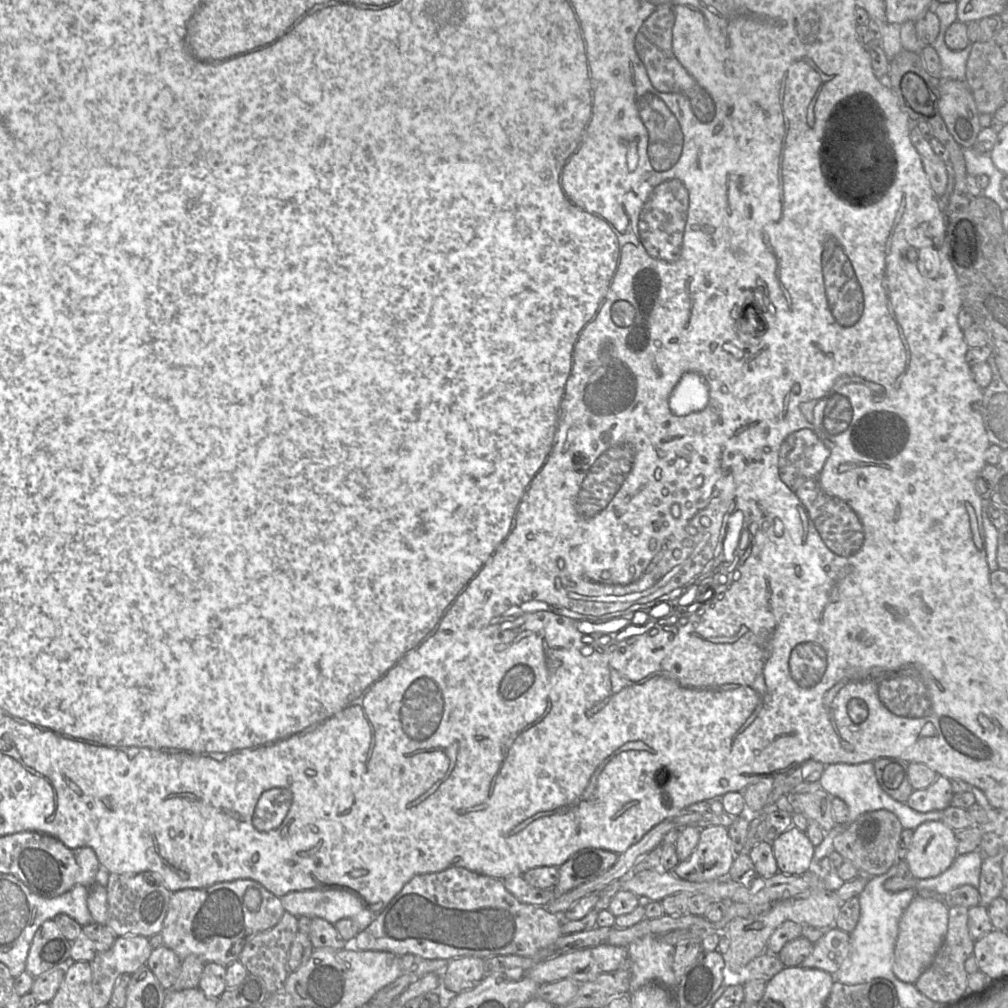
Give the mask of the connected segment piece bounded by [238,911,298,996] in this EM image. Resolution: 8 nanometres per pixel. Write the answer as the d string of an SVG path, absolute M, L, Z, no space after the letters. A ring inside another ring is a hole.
M285 911L274 927L250 937L239 954L238 960L247 968L248 972L263 979L269 996L284 991L284 984L290 973L288 966L290 947L297 932L298 917Z

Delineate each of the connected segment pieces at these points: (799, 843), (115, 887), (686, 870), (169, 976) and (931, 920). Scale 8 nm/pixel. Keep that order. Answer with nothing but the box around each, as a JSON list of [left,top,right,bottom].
[[772,826,815,875],[106,872,172,937],[671,826,736,882],[145,945,182,990],[893,895,948,984]]

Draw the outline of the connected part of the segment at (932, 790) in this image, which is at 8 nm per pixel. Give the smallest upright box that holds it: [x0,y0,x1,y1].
[906,775,953,812]

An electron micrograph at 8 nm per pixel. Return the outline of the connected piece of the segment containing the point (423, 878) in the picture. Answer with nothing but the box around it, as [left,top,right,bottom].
[355,867,563,960]

